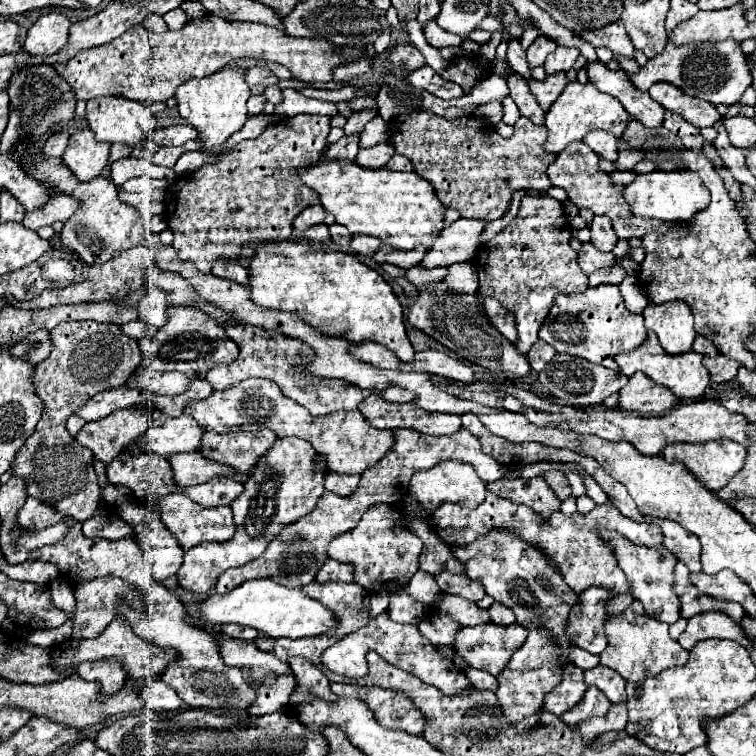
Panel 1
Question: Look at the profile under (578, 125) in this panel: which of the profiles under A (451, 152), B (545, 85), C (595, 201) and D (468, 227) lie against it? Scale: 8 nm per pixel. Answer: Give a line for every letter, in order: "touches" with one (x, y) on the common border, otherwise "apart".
A: touches (545, 142)
B: touches (557, 97)
C: touches (569, 143)
D: apart

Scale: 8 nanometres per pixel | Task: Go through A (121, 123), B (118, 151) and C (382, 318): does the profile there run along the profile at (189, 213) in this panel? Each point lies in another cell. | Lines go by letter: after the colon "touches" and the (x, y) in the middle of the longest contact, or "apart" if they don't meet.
A: apart
B: apart
C: touches (268, 243)

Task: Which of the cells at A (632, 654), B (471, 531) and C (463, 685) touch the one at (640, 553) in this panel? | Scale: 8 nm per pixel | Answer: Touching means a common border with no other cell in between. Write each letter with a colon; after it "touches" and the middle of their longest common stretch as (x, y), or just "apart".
A: touches (650, 615)
B: touches (613, 551)
C: apart

